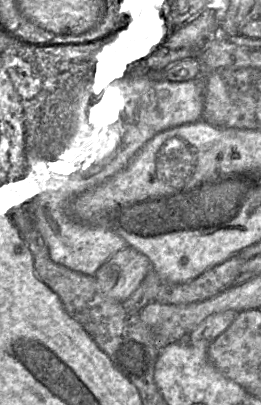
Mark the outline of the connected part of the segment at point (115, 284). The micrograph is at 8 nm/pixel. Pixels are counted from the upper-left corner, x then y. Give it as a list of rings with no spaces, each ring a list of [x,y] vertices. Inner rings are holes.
[[[125,247],[107,259],[94,277],[107,297],[123,301],[139,286],[149,269],[147,256],[132,247]]]

